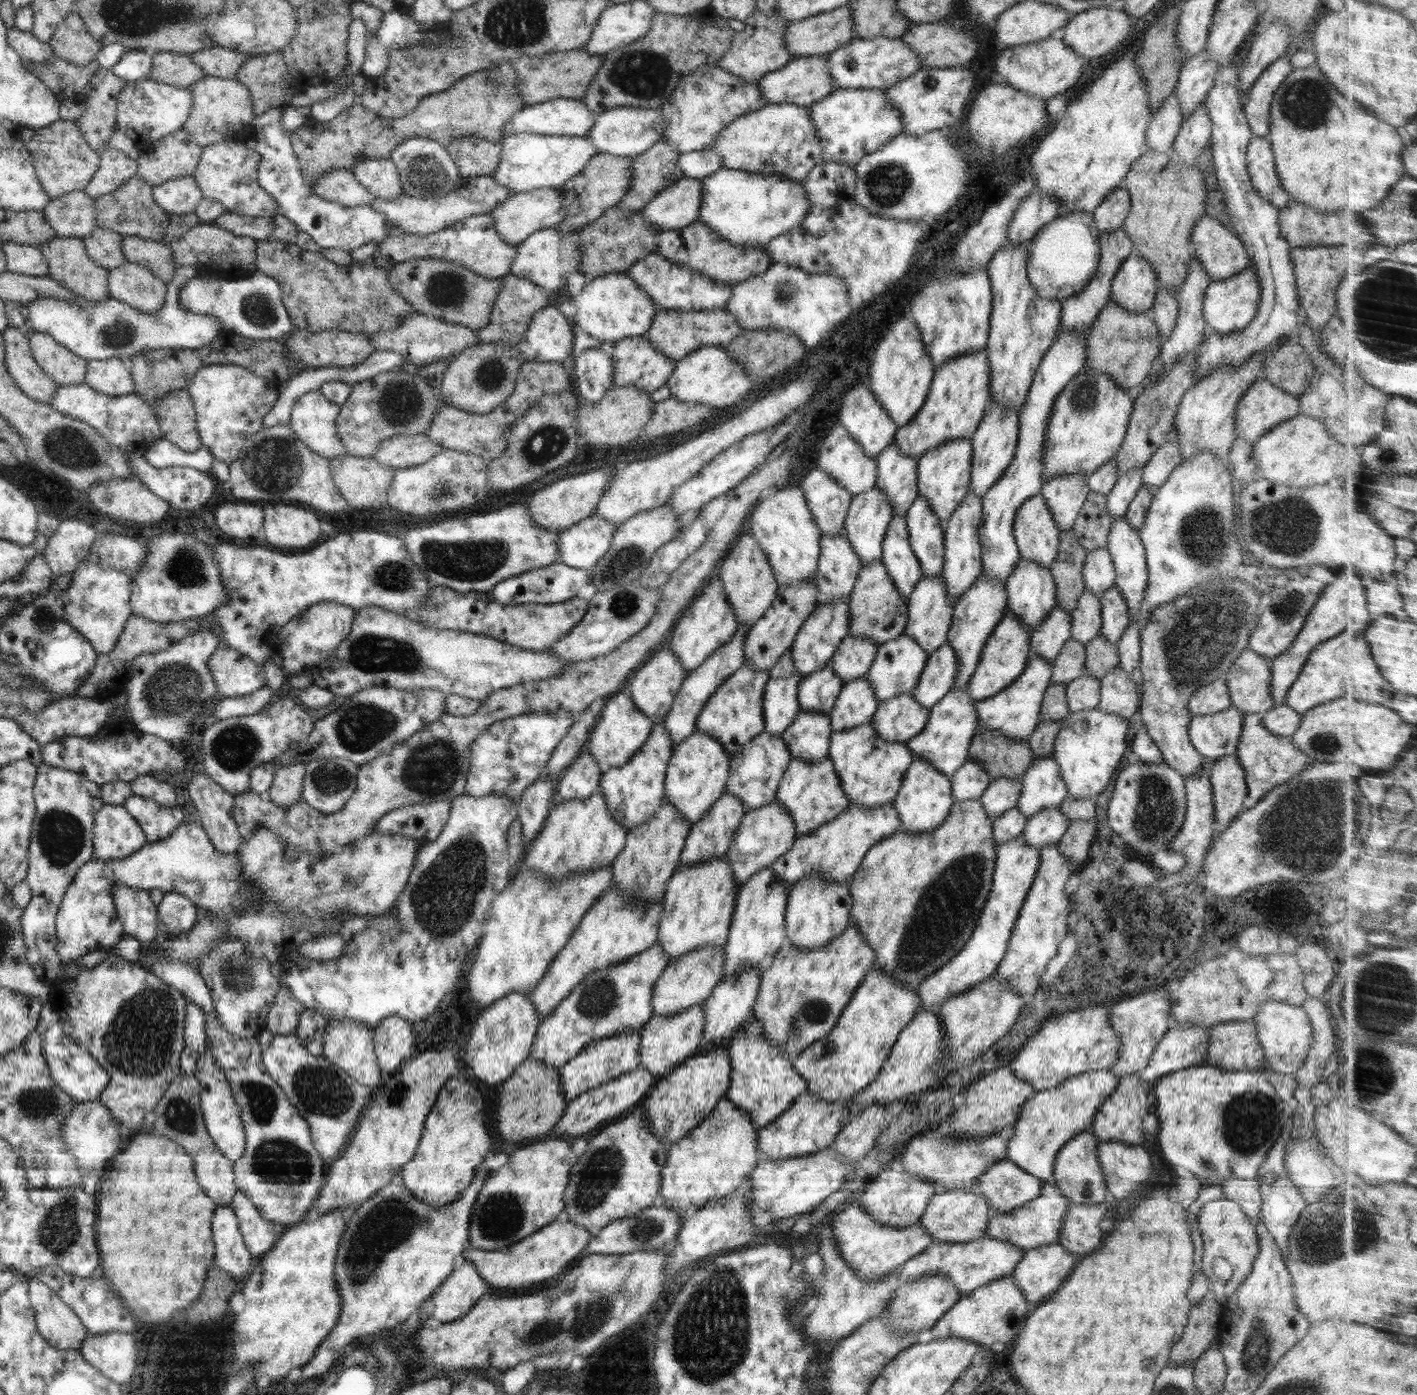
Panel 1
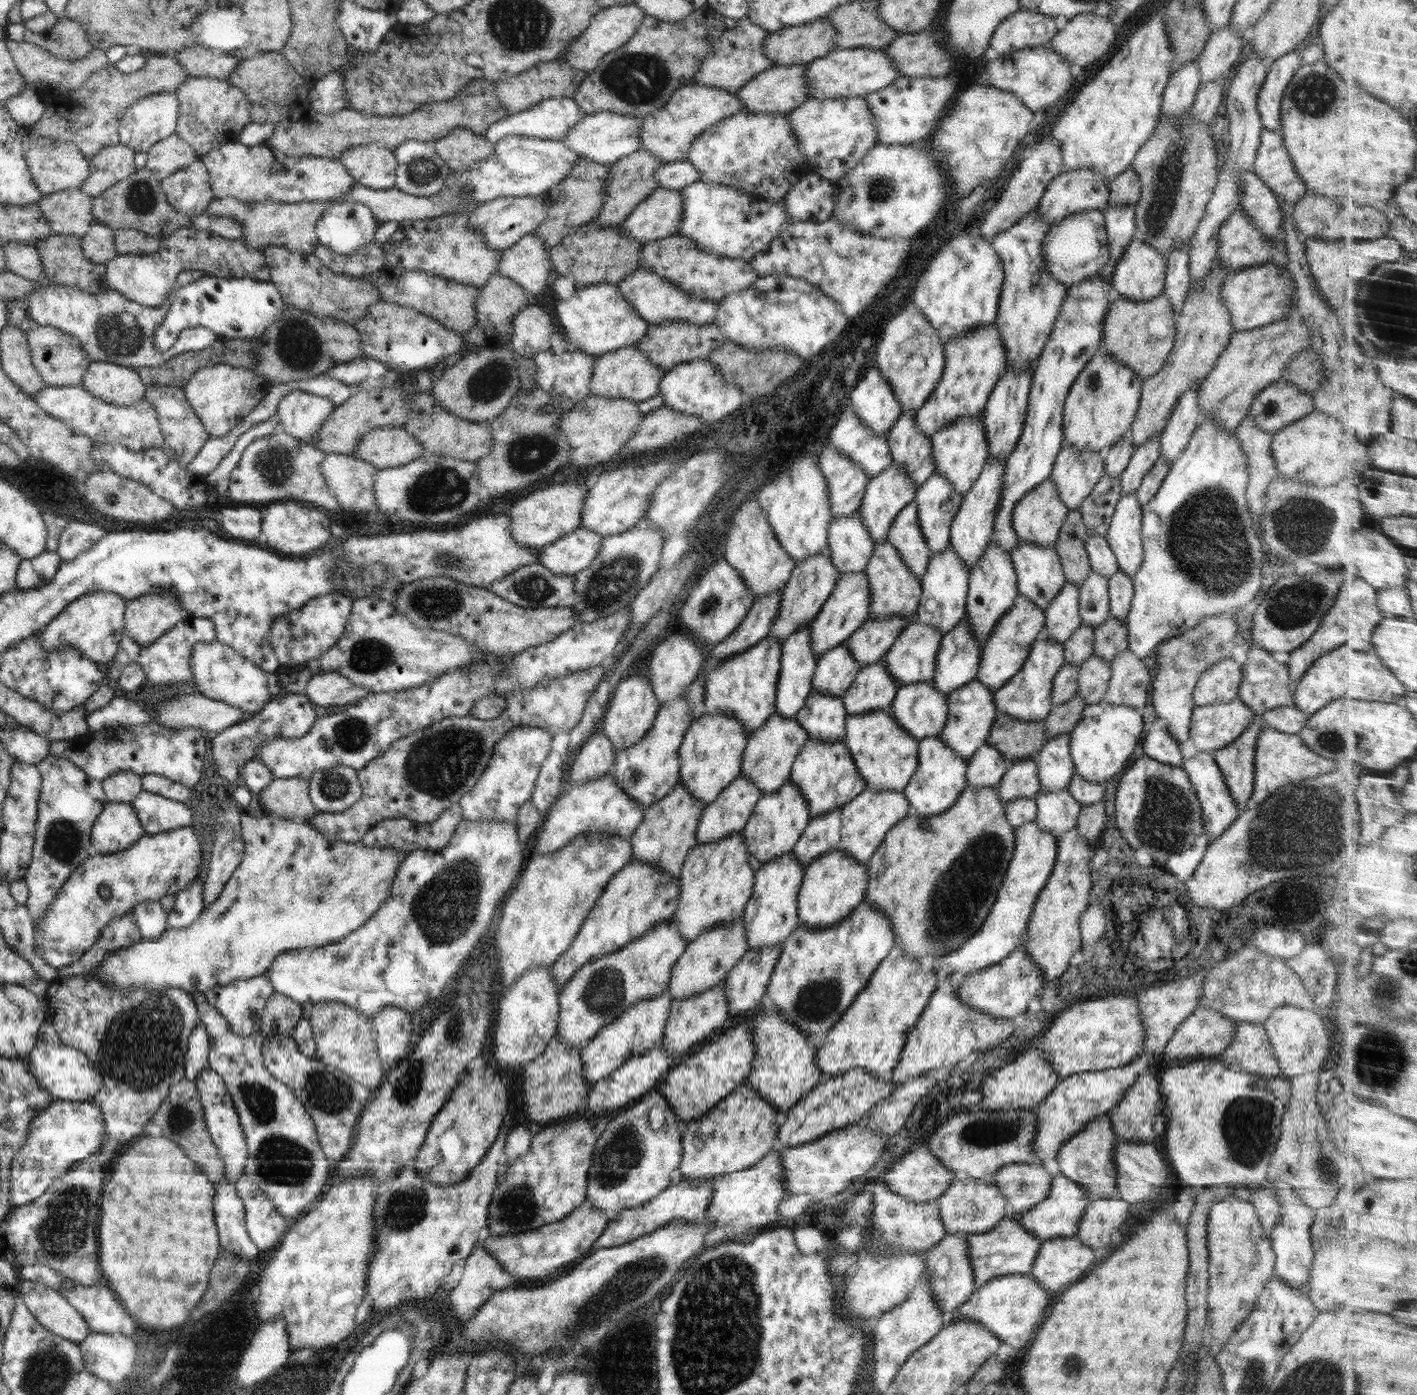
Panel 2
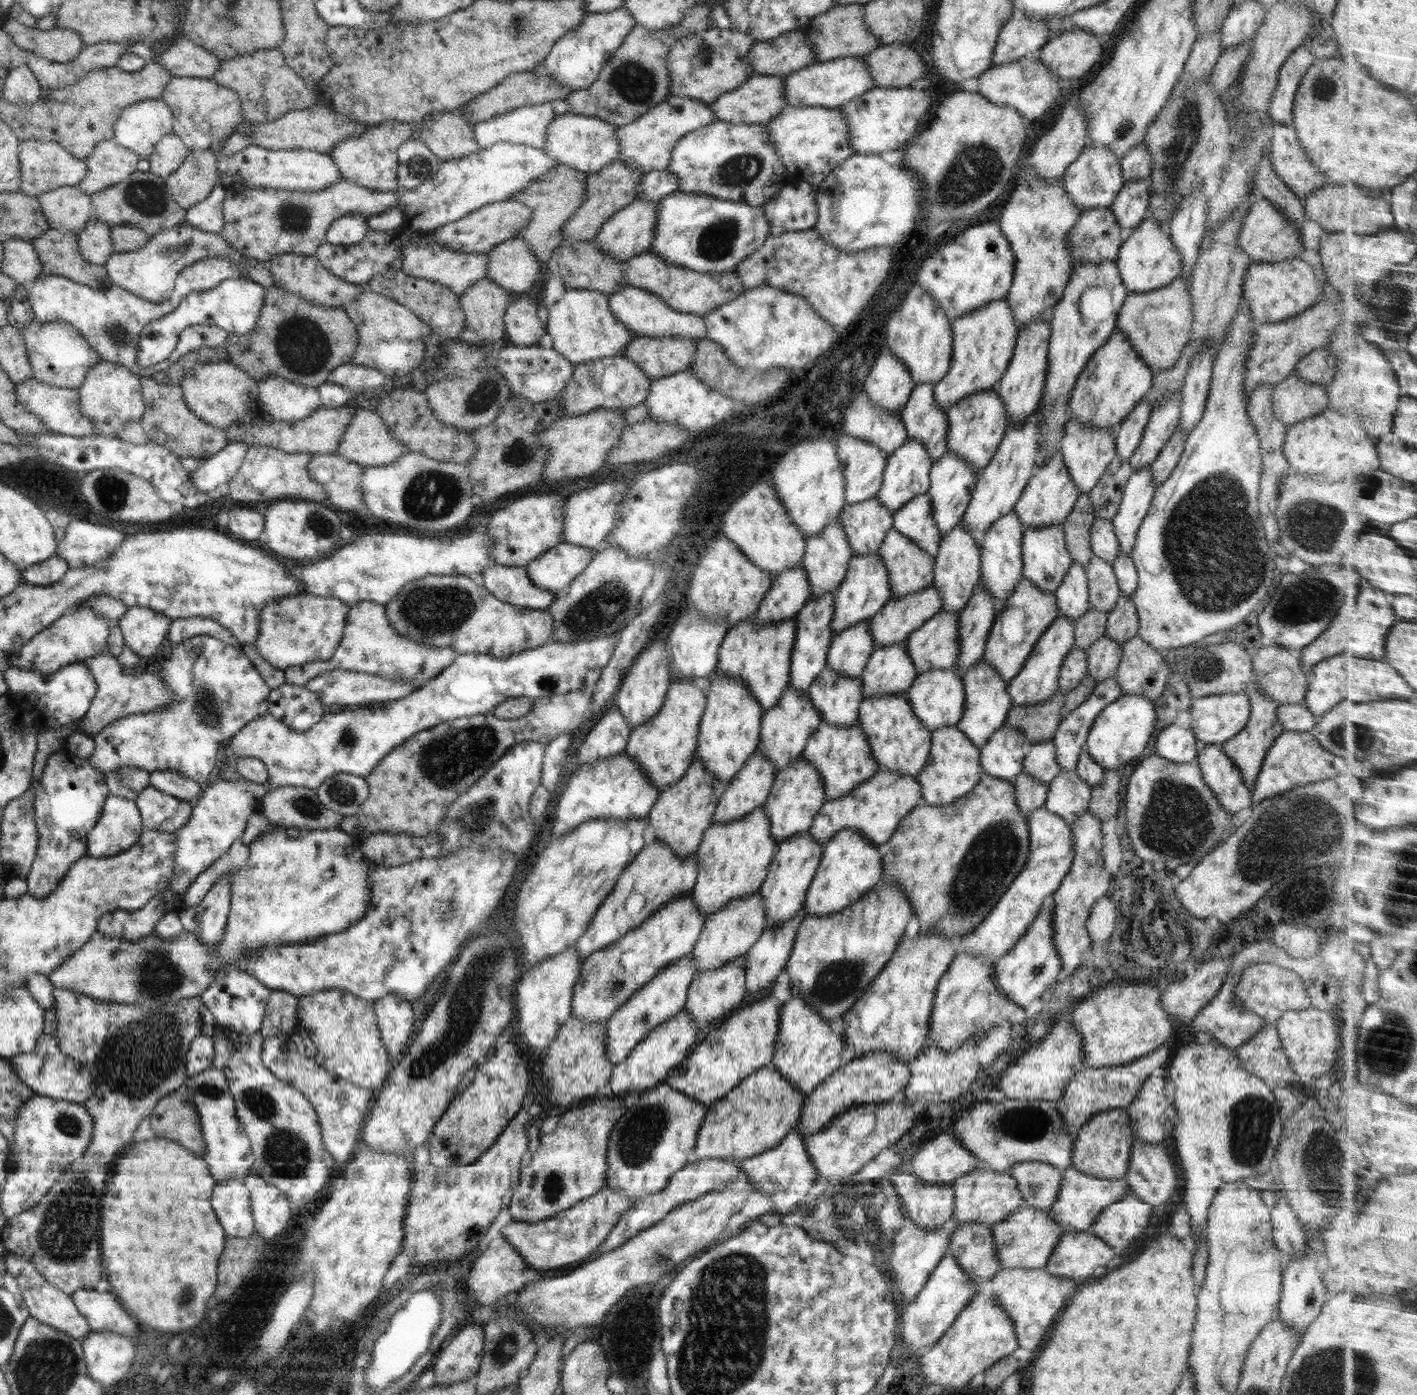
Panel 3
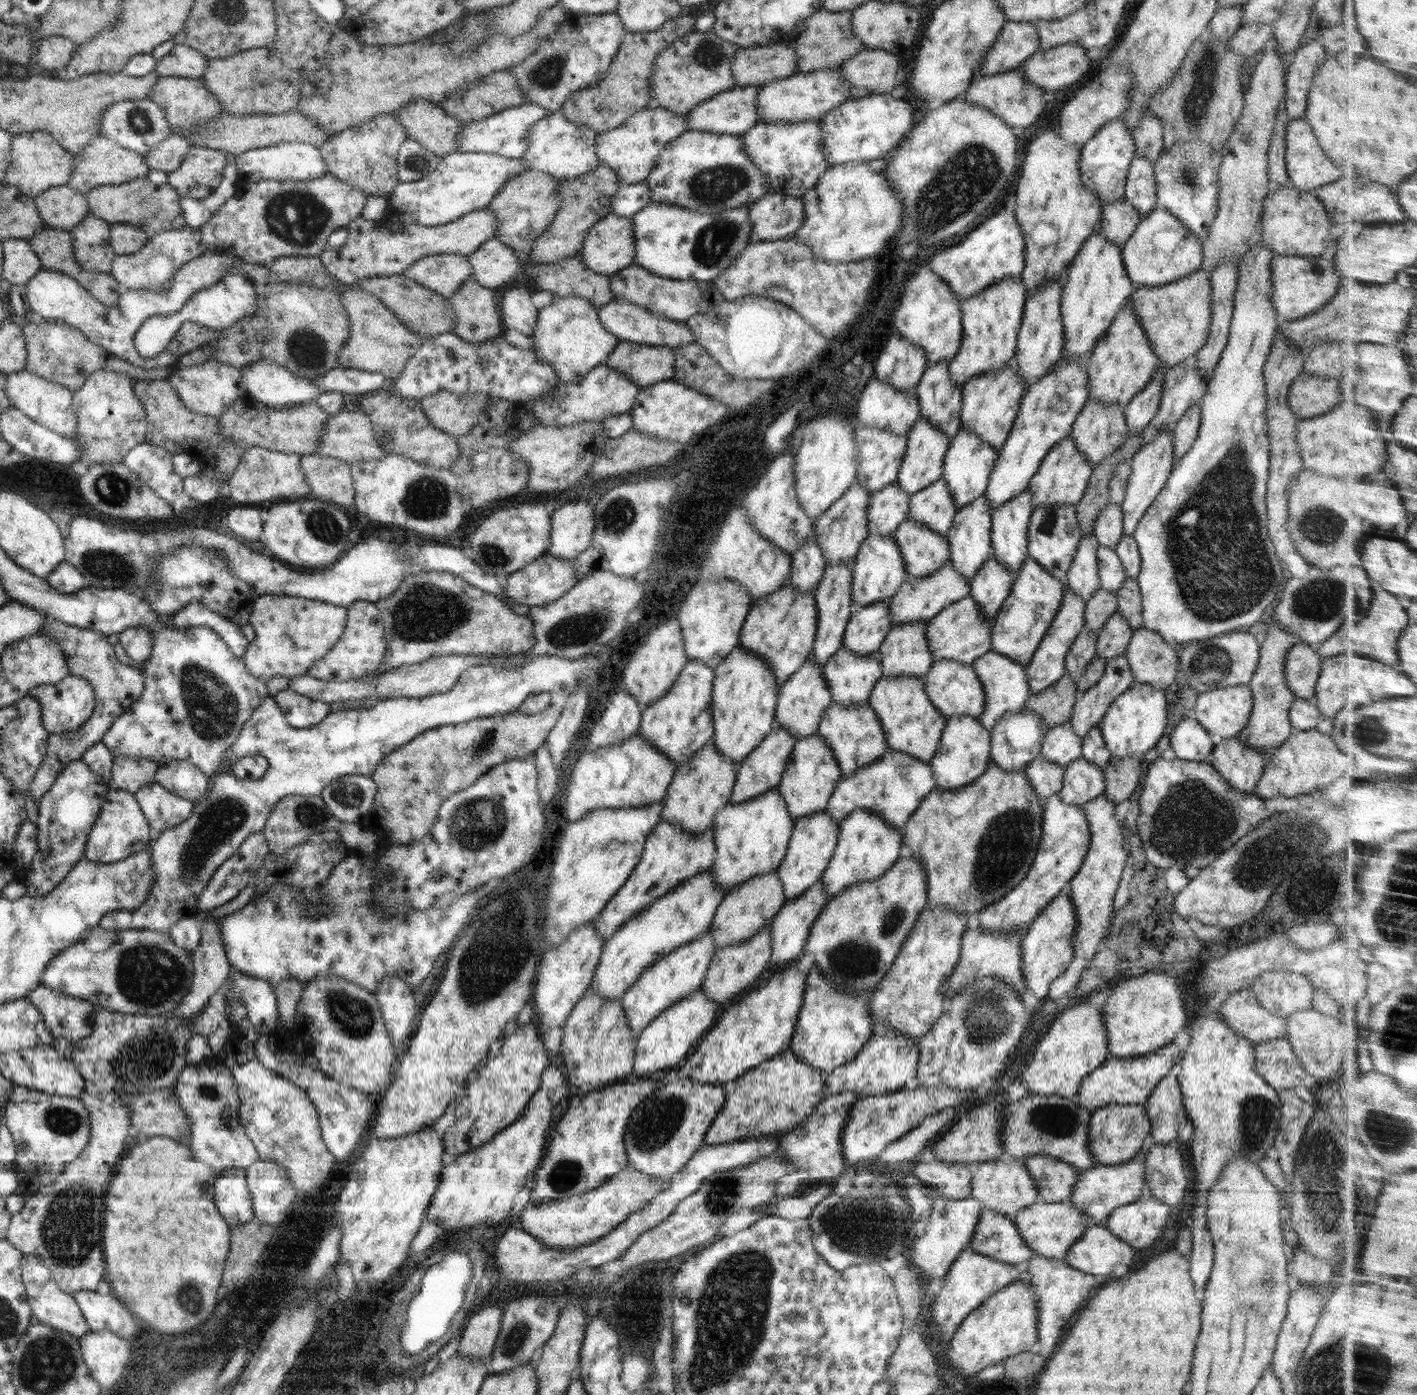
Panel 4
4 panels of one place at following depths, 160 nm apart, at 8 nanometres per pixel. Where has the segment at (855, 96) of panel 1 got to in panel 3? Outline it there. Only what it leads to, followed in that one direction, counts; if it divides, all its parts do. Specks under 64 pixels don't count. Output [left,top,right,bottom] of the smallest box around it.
[765,106,852,186]

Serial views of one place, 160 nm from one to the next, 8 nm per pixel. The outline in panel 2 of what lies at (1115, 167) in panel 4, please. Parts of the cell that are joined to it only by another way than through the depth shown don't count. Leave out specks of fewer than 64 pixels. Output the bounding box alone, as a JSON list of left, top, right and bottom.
[1035,168,1109,224]

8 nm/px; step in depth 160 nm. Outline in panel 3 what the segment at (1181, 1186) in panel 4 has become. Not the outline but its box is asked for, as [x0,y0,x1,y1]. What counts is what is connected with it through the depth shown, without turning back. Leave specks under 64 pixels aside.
[1125,1139,1178,1206]

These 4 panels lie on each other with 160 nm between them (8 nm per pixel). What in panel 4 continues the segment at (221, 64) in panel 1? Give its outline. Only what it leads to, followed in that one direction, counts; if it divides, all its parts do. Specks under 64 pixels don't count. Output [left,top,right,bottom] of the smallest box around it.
[155,45,207,79]

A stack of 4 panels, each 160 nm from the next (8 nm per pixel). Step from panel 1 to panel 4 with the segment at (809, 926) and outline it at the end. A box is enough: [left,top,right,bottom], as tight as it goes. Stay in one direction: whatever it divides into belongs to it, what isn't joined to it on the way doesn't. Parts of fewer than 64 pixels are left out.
[821,808,905,897]

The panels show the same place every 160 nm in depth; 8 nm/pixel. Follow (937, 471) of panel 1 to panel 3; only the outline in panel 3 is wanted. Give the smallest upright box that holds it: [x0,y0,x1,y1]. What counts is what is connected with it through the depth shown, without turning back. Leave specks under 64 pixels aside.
[946,388,1007,474]

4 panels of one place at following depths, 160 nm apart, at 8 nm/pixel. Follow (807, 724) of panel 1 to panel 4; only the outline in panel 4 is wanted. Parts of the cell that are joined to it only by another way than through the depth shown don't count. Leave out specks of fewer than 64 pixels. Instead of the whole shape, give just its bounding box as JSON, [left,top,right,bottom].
[823,646,882,705]

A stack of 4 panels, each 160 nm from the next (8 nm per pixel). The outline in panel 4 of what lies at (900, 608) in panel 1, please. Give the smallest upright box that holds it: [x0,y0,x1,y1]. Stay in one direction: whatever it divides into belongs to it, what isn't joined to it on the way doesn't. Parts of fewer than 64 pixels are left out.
[893,518,950,577]

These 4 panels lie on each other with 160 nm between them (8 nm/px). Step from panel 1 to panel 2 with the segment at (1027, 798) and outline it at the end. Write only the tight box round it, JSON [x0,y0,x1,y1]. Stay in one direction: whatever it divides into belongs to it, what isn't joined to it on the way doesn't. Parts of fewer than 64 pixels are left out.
[1035,732,1075,792]

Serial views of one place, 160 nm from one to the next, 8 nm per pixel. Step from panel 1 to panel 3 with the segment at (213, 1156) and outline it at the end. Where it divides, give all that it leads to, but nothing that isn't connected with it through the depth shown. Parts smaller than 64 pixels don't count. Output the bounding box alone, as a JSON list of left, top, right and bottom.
[149,1085,205,1158]

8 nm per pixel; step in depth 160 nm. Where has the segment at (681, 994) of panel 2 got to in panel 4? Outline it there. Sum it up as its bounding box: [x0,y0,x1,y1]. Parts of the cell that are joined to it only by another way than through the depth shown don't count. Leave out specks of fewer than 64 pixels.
[709,870,786,950]

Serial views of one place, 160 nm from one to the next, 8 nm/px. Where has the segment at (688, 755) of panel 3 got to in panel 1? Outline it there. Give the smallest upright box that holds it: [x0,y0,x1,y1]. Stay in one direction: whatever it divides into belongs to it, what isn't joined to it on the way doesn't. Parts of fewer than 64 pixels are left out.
[600,720,673,830]

